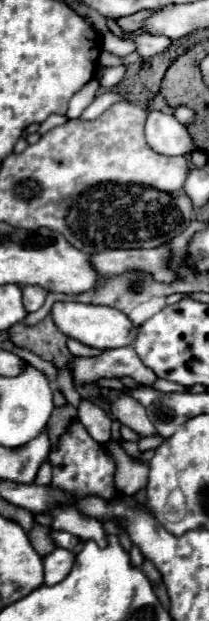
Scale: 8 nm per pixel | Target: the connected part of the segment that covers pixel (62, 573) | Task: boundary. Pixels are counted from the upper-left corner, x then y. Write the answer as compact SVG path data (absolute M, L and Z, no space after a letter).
M57 547L49 557L45 557L45 585L57 585L59 581L63 581L71 571L73 561L75 555L63 547Z

